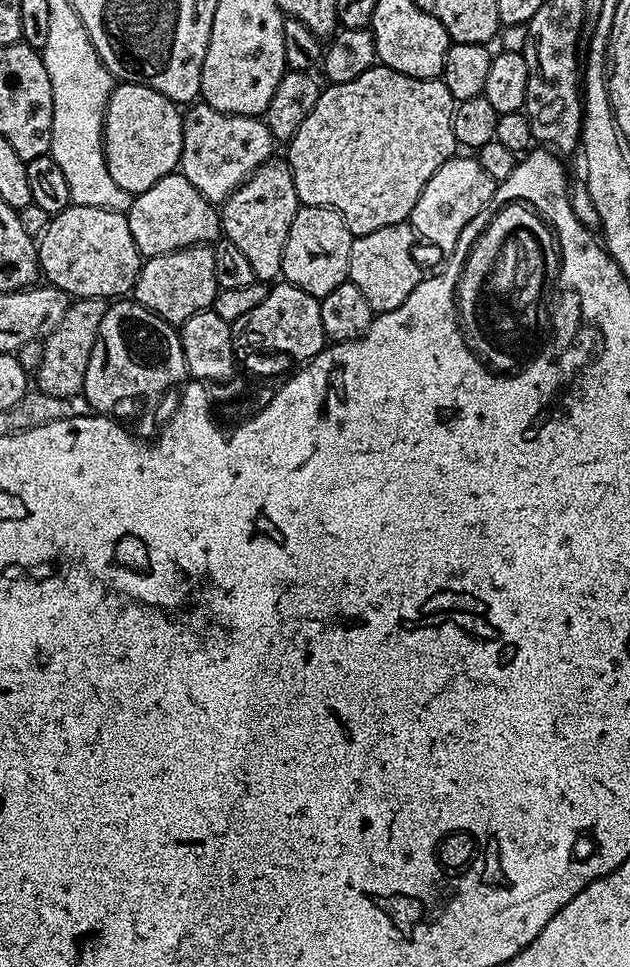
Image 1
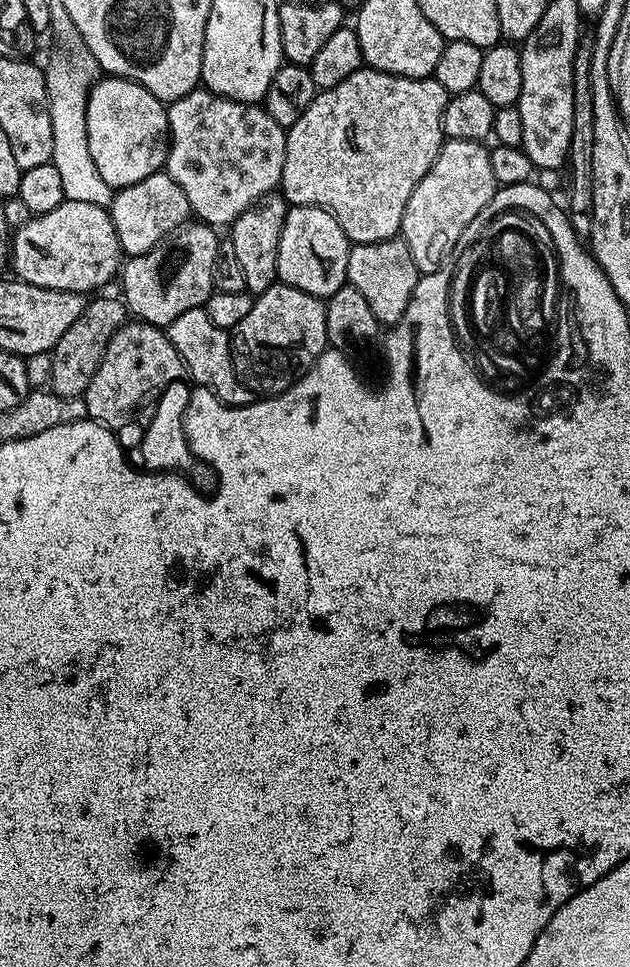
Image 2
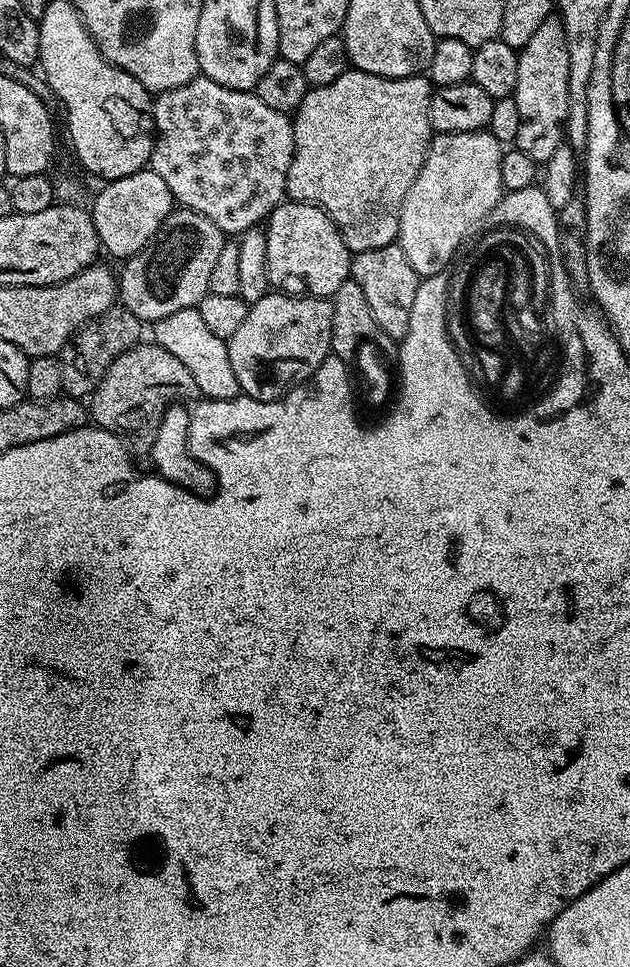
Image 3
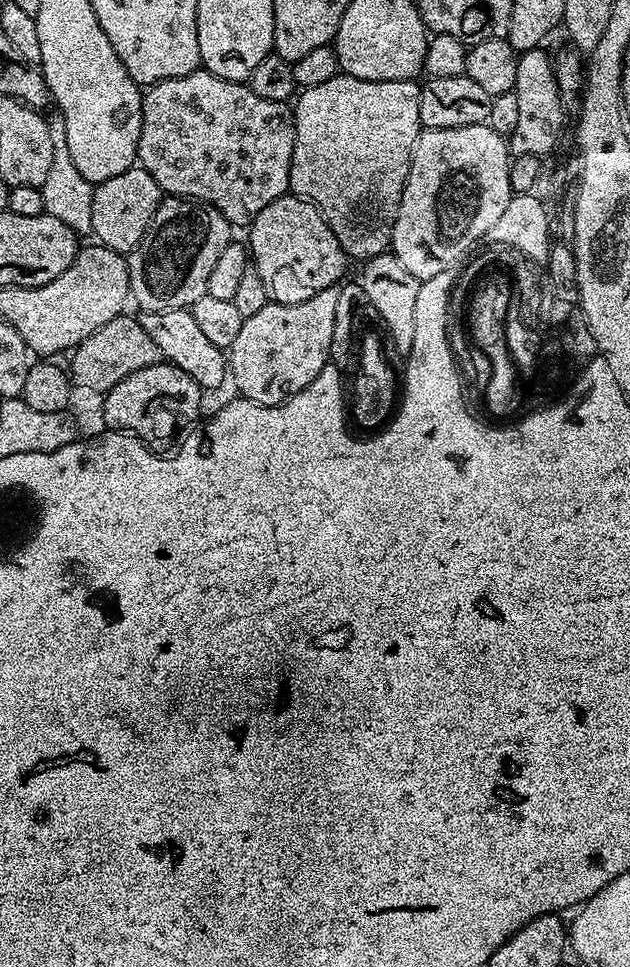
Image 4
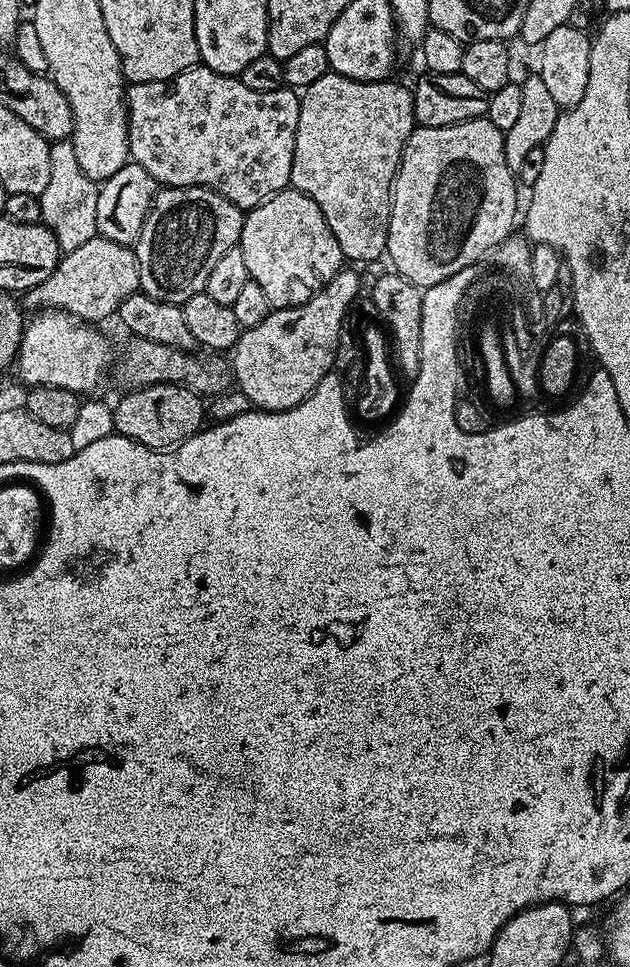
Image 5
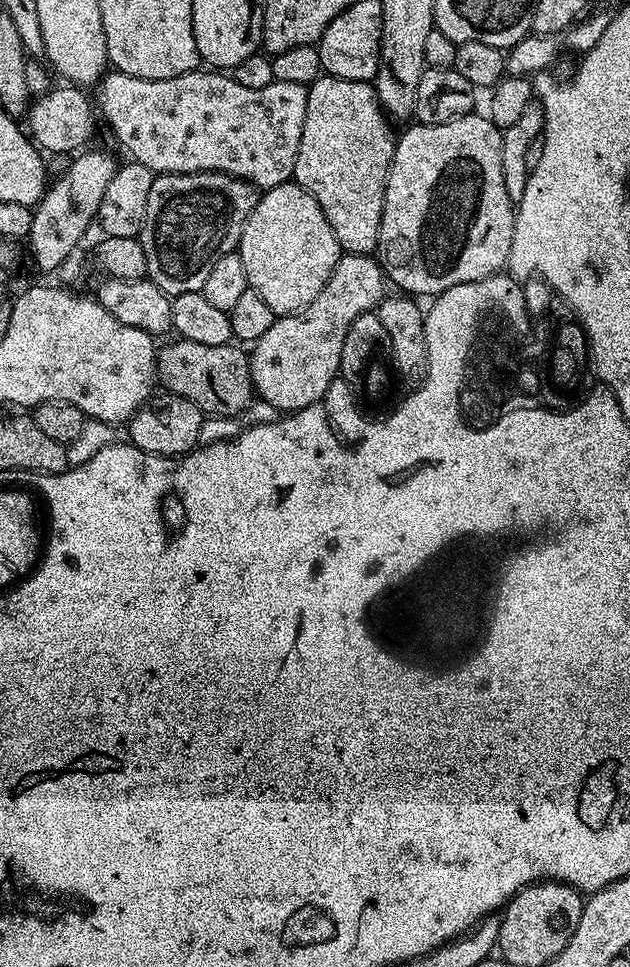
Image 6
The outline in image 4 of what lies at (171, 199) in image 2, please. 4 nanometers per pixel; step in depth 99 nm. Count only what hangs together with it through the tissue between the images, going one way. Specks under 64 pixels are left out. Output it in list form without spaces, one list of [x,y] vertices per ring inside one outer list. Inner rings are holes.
[[[133,166],[106,182],[95,185],[91,235],[104,247],[127,254],[146,234],[162,199],[162,190],[145,168]]]

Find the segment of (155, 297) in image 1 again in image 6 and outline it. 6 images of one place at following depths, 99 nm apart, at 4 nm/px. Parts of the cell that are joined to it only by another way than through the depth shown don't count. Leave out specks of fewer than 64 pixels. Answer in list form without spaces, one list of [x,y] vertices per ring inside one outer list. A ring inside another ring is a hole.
[[[165,172],[157,175],[150,186],[150,198],[146,202],[146,218],[144,219],[144,224],[140,228],[140,235],[138,237],[146,250],[146,266],[148,267],[147,279],[154,281],[170,298],[177,296],[178,294],[201,291],[207,276],[210,274],[210,269],[214,266],[214,262],[218,262],[218,258],[222,258],[222,254],[230,254],[231,252],[237,251],[240,235],[244,233],[248,215],[251,214],[257,199],[257,189],[236,176],[227,176],[225,172],[195,172],[194,174],[170,174],[169,172]]]

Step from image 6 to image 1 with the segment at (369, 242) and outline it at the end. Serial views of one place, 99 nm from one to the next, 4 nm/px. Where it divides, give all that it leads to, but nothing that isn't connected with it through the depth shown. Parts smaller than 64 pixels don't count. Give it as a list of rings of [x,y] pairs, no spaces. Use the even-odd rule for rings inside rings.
[[[374,66],[366,70],[366,74],[358,74],[354,82],[342,82],[341,84],[328,84],[321,91],[318,102],[310,114],[306,114],[306,122],[298,126],[298,134],[294,134],[291,140],[287,141],[286,159],[288,168],[292,171],[294,178],[294,190],[298,194],[301,205],[310,208],[332,208],[346,222],[346,226],[352,232],[353,237],[365,236],[374,230],[382,230],[382,226],[394,226],[403,224],[411,217],[414,210],[414,202],[418,202],[418,194],[430,182],[430,178],[446,161],[451,160],[457,151],[458,145],[454,138],[454,110],[457,101],[452,99],[450,90],[446,90],[444,81],[437,78],[435,80],[423,80],[402,74],[398,70],[390,70],[383,66]]]

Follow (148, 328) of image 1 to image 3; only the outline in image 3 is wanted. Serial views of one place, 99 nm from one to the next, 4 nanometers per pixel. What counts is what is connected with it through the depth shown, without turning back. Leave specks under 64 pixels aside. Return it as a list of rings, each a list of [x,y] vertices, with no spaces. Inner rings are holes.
[[[141,342],[114,358],[110,370],[106,370],[102,382],[98,382],[90,397],[90,416],[95,427],[104,428],[107,432],[144,432],[147,428],[157,427],[173,401],[192,402],[197,396],[190,370],[186,370],[174,354],[162,350],[162,346],[155,342]]]

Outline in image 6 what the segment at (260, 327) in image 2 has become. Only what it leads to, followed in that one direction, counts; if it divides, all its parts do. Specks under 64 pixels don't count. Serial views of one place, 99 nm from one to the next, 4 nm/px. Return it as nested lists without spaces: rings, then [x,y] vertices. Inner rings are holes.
[[[341,255],[336,269],[330,274],[326,286],[322,286],[318,298],[314,298],[314,302],[310,302],[310,306],[300,312],[276,317],[274,326],[270,326],[270,330],[266,330],[266,334],[262,334],[262,338],[258,338],[251,345],[248,365],[252,371],[255,395],[276,407],[280,414],[301,412],[306,406],[322,399],[330,382],[340,376],[342,342],[346,342],[346,330],[350,330],[350,322],[379,308],[380,301],[386,295],[384,284],[386,285],[384,269],[371,255]]]

